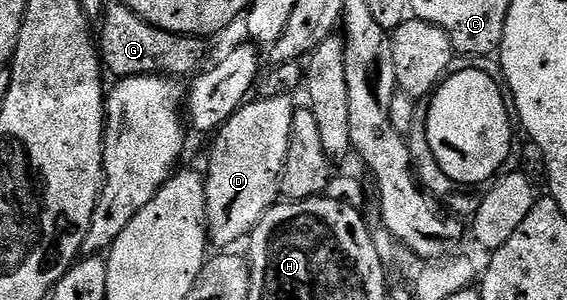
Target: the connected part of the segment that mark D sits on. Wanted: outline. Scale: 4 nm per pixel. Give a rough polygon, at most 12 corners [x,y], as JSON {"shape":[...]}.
{"shape":[[253,98],[215,132],[204,188],[217,248],[277,202],[297,104]]}

